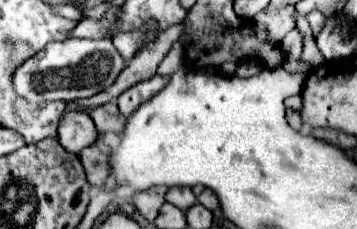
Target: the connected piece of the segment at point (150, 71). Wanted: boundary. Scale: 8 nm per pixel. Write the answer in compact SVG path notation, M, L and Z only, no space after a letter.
M183 25L169 27L169 31L165 31L165 35L157 37L157 43L153 43L153 47L143 47L141 51L135 53L135 57L129 61L129 65L121 71L121 75L115 79L115 83L109 89L101 91L97 97L89 97L89 99L83 99L83 101L77 101L79 107L81 109L93 109L93 107L99 107L103 103L109 103L109 101L117 99L123 91L127 91L131 85L153 77L157 67L159 67L159 63L169 53L171 45L175 41L179 41L181 31L185 31Z

